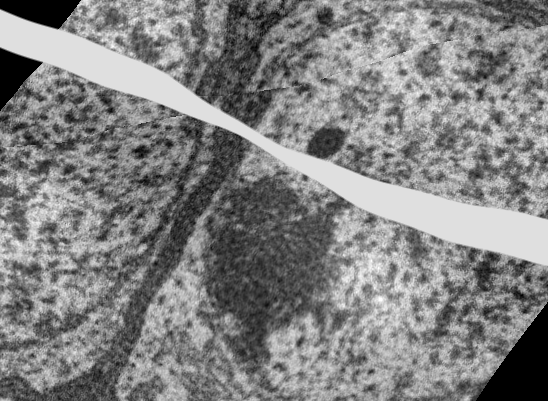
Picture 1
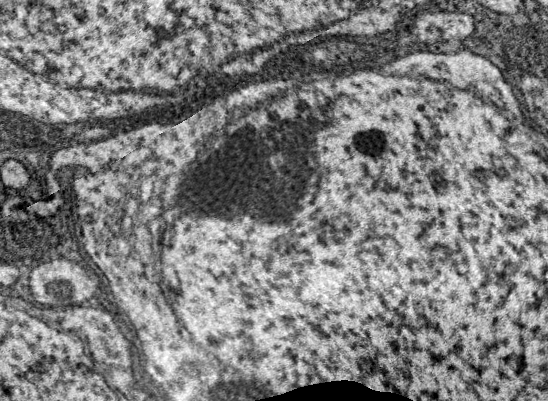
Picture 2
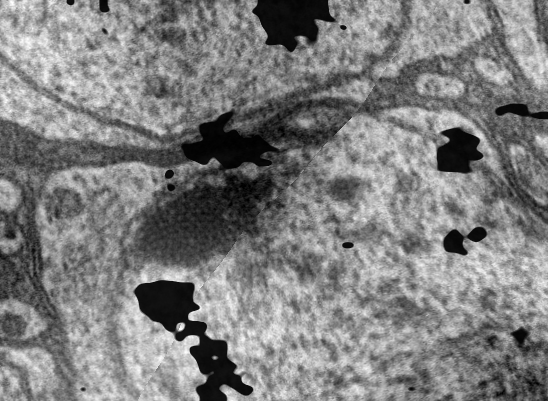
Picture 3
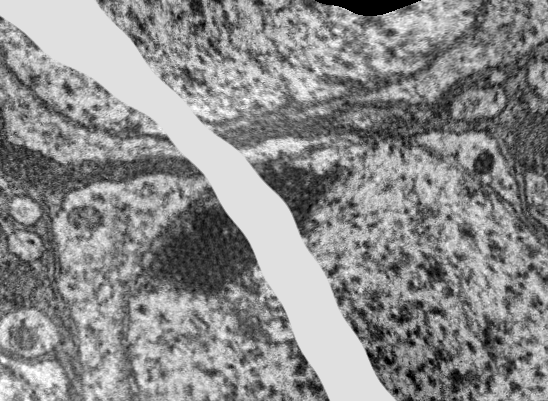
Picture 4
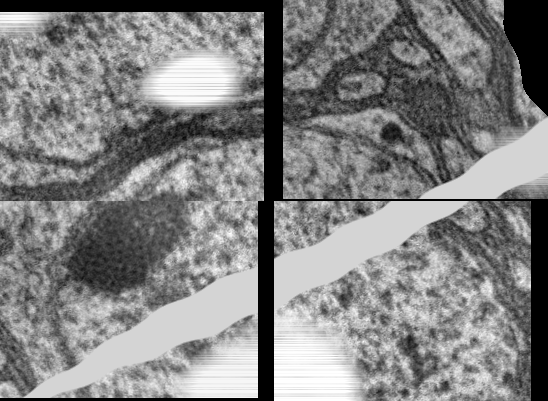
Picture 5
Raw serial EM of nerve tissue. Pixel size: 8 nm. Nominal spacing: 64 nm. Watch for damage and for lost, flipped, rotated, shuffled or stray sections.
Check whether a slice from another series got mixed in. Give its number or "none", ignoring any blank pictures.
none

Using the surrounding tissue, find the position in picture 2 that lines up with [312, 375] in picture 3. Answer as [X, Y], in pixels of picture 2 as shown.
[364, 319]

